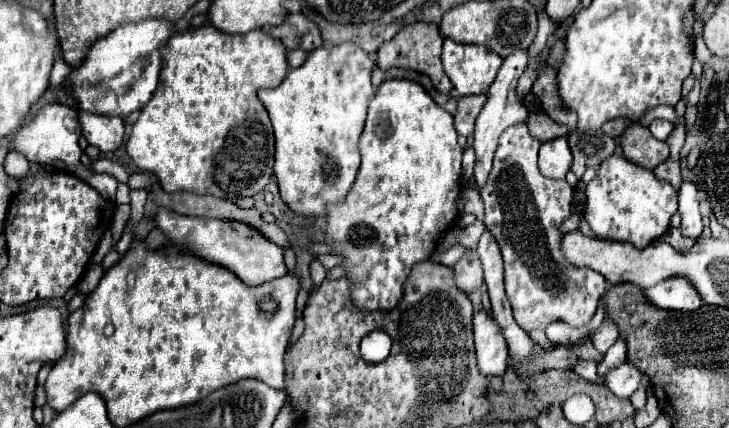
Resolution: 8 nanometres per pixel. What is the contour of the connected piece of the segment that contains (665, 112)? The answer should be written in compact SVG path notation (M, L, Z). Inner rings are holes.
M655 107L655 109L653 109L653 111L649 111L649 113L647 113L639 123L649 125L649 123L651 123L651 119L657 119L657 117L671 121L673 125L677 125L677 123L679 123L679 117L677 117L677 113L675 113L675 109L673 109L673 107Z

